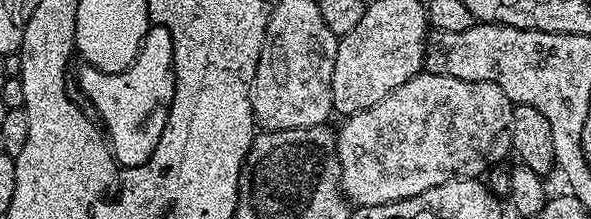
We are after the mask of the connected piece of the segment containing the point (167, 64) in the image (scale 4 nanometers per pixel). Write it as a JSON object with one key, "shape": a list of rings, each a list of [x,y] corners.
{"shape":[[[153,23],[138,50],[138,58],[126,70],[106,74],[97,68],[81,67],[80,92],[104,119],[110,151],[121,169],[143,168],[158,146],[176,93],[174,61],[177,56],[178,44],[170,30],[164,24]]]}

